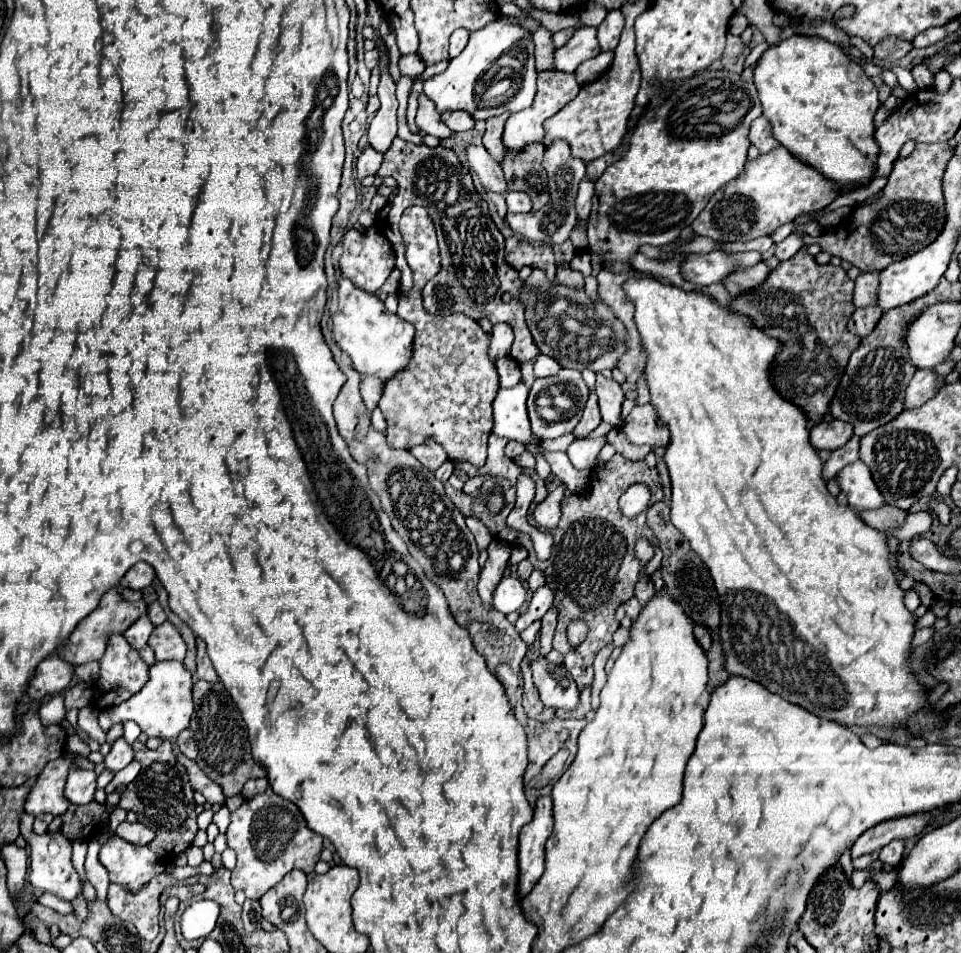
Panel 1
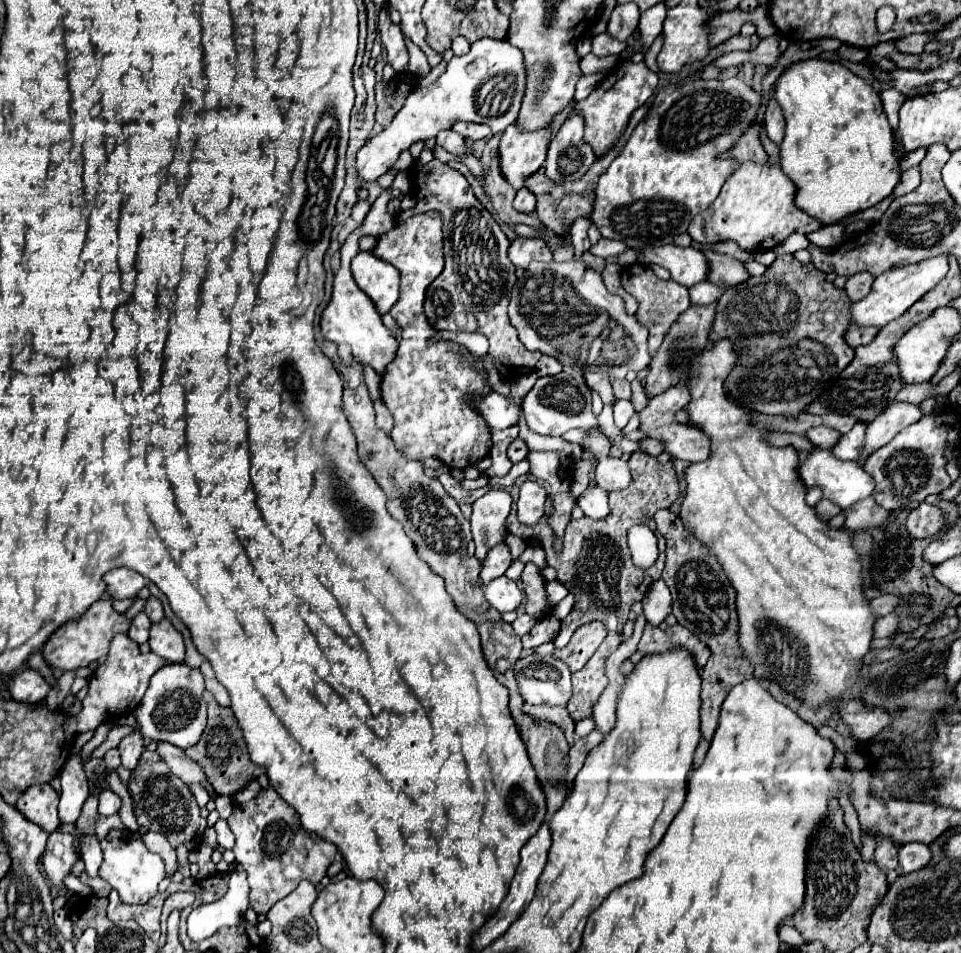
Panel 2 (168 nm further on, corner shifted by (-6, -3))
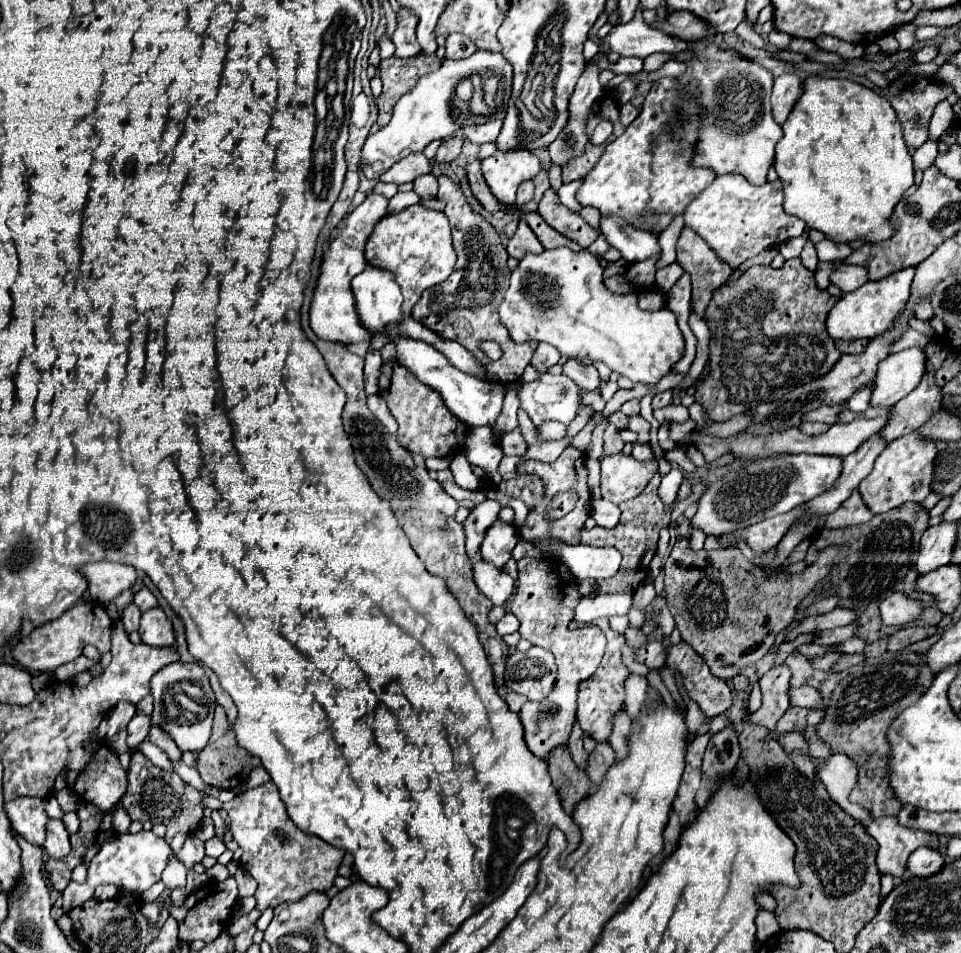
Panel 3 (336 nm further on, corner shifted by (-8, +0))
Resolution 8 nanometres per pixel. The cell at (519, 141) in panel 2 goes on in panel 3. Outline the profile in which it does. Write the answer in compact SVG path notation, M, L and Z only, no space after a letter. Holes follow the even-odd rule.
M527 150L495 152L481 162L481 172L493 196L503 206L515 204L515 190L523 180L531 180L539 172L539 160Z

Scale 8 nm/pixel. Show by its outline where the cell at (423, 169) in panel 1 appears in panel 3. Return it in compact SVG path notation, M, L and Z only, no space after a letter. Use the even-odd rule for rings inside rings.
M447 176L439 178L439 200L443 200L445 214L451 222L451 236L453 236L453 248L457 252L457 264L453 274L433 286L427 288L421 296L421 300L413 306L411 316L431 328L435 334L439 334L445 340L455 340L463 348L467 348L487 370L485 378L489 382L499 384L511 384L521 380L519 376L529 366L529 360L537 348L537 342L523 342L517 344L511 340L507 328L499 320L499 304L503 302L505 290L509 286L509 274L507 268L507 250L499 242L499 234L493 230L489 222L485 222L479 214L471 210L471 206L465 202L465 196L461 194L461 186L451 182ZM481 340L493 340L503 348L503 358L497 362L491 362L481 350Z

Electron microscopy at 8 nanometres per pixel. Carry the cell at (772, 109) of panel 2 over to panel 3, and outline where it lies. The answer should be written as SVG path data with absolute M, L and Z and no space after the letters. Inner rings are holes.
M781 74L775 78L773 86L773 96L771 96L771 106L773 106L773 118L777 124L783 124L797 104L797 100L803 94L803 78L797 74Z

